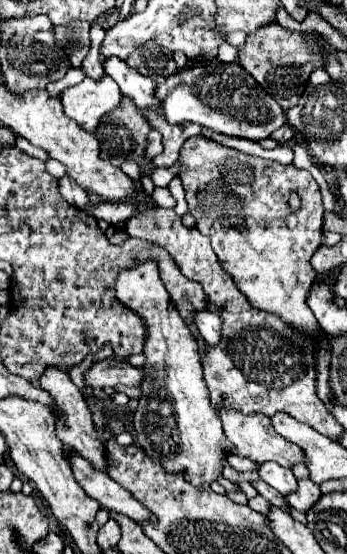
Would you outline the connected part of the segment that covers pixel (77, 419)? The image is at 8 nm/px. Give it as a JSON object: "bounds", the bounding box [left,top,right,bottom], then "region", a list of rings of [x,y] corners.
{"bounds":[40,367,106,471],"region":[[[46,367],[46,371],[40,377],[40,387],[50,393],[50,397],[54,399],[54,405],[62,413],[62,417],[56,417],[56,437],[64,443],[64,447],[70,447],[70,449],[78,451],[96,469],[106,471],[106,467],[104,467],[106,451],[102,451],[102,441],[96,435],[96,429],[92,425],[92,417],[90,417],[90,409],[86,407],[80,389],[70,381],[70,377],[64,371],[60,371],[56,367]]]}

